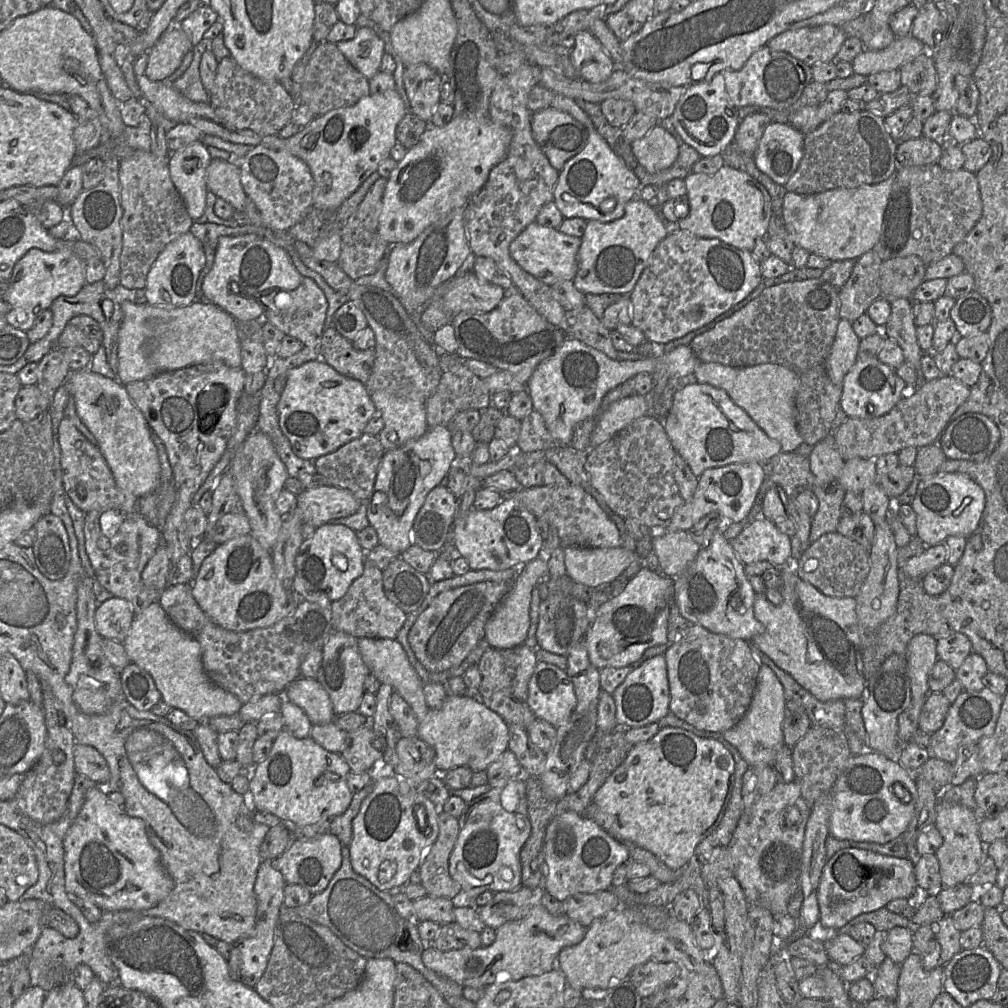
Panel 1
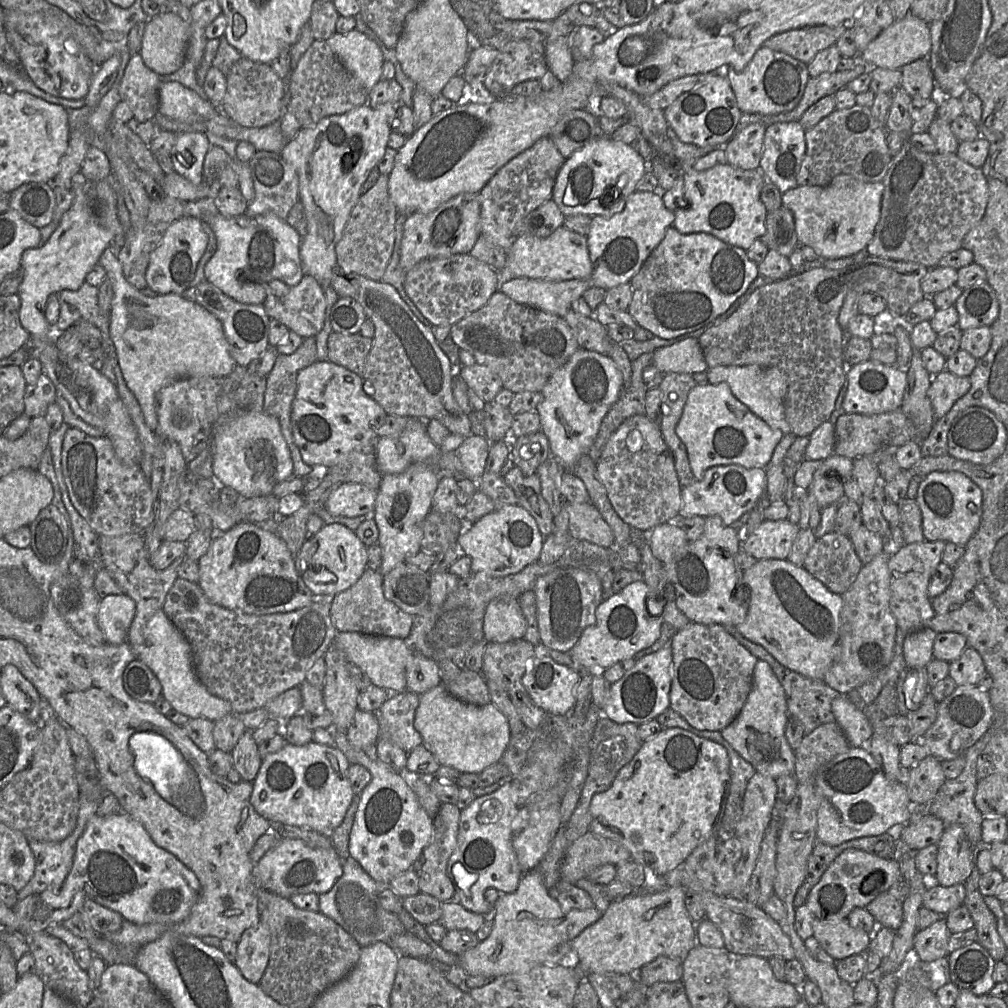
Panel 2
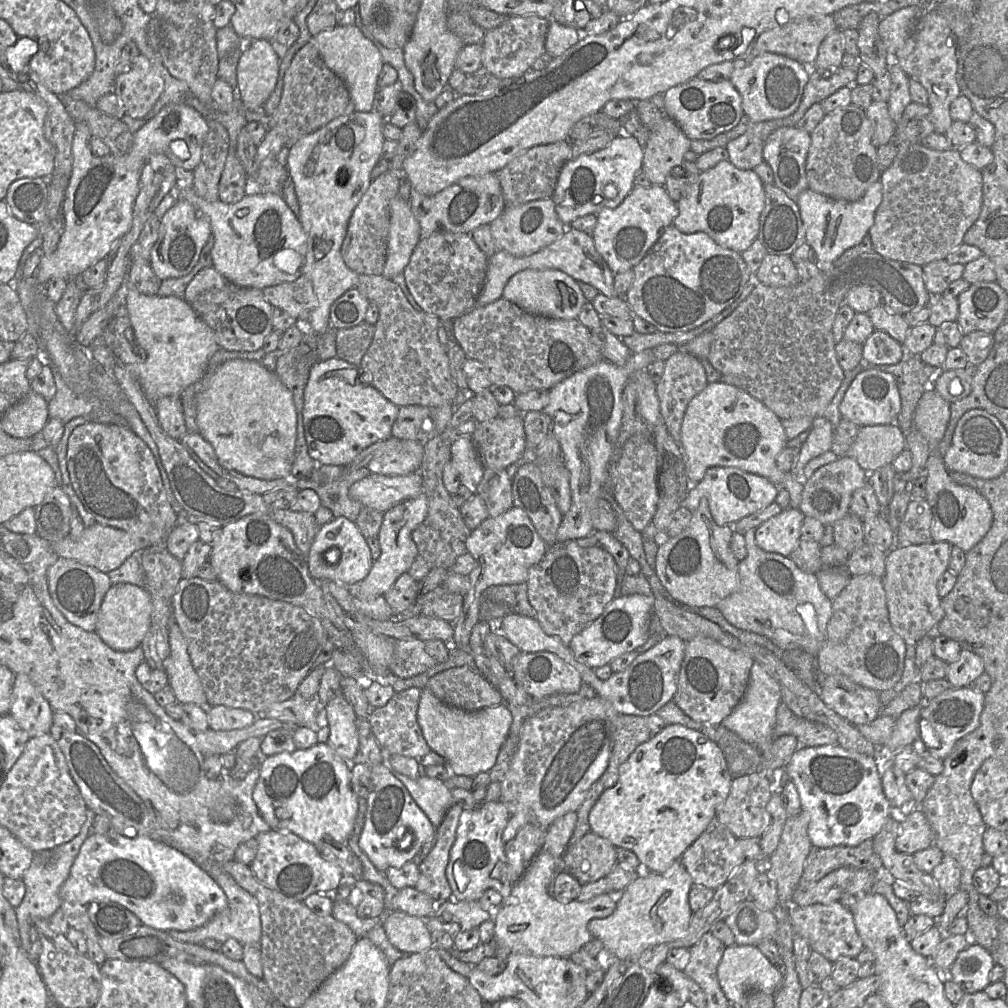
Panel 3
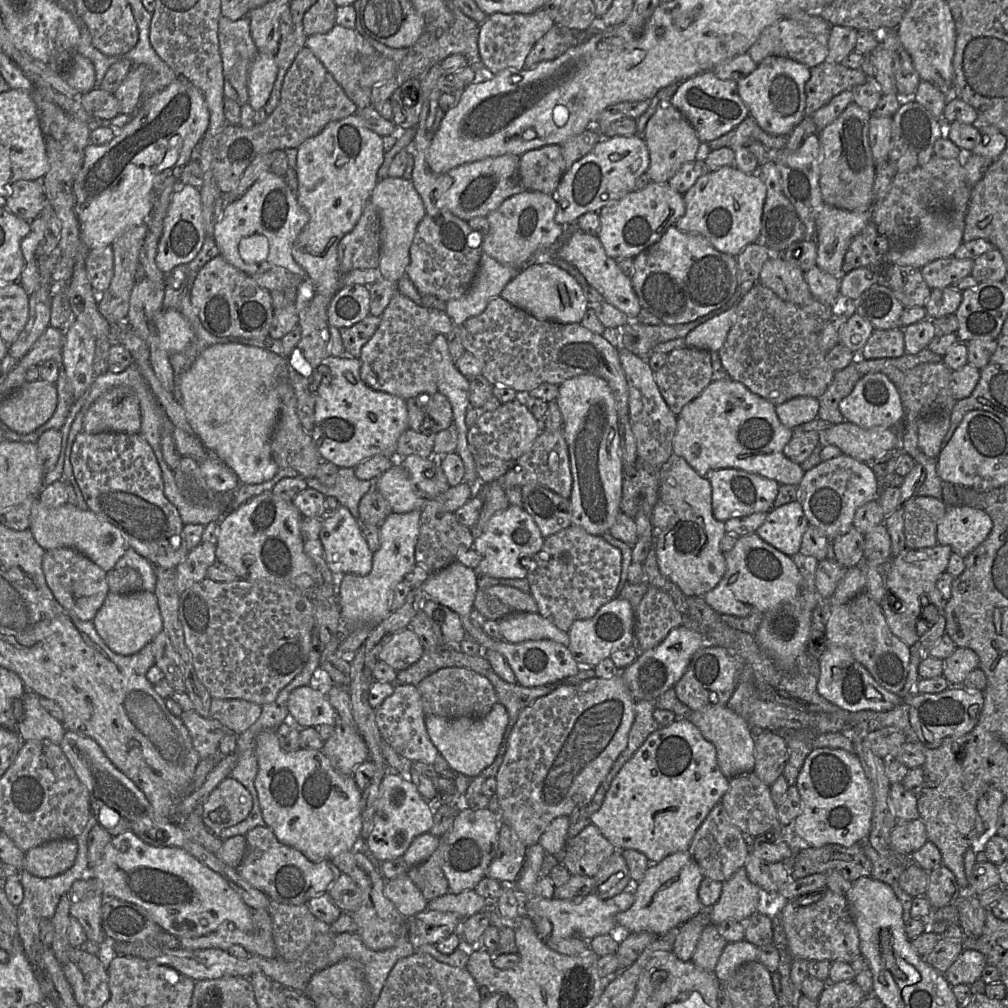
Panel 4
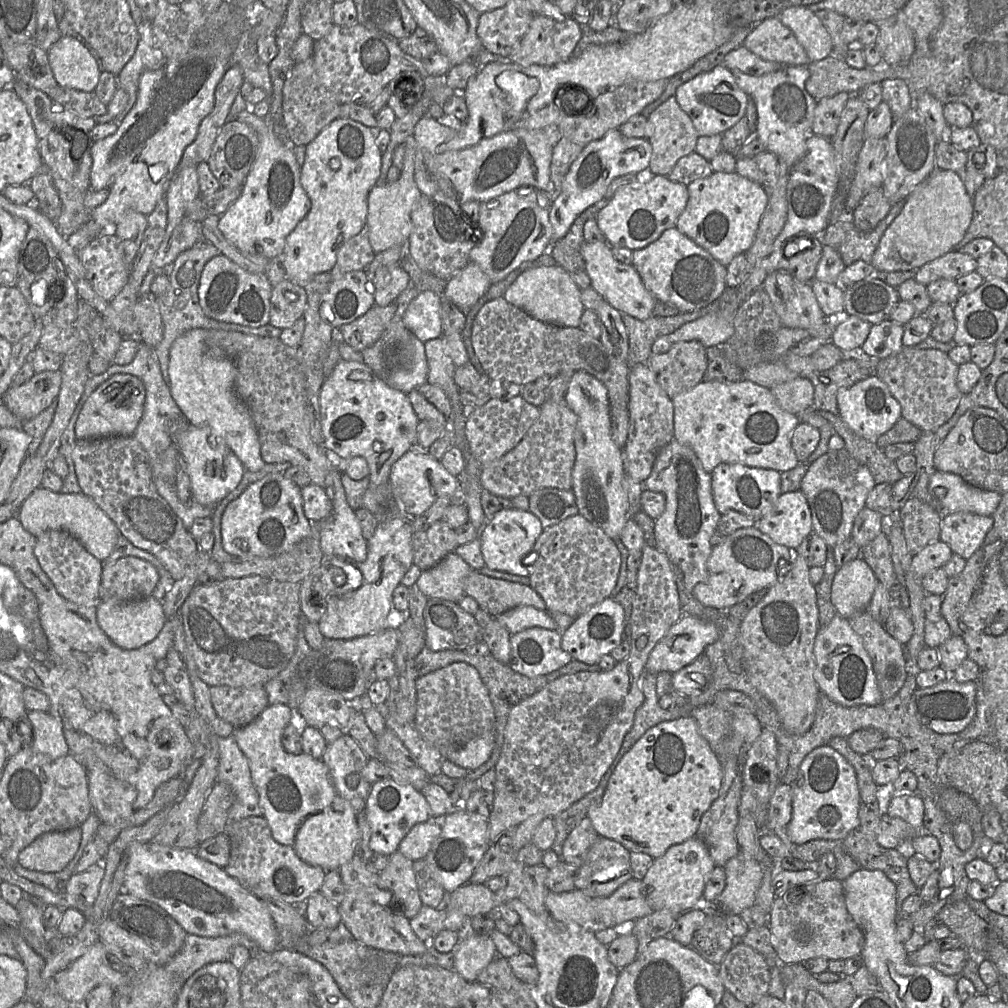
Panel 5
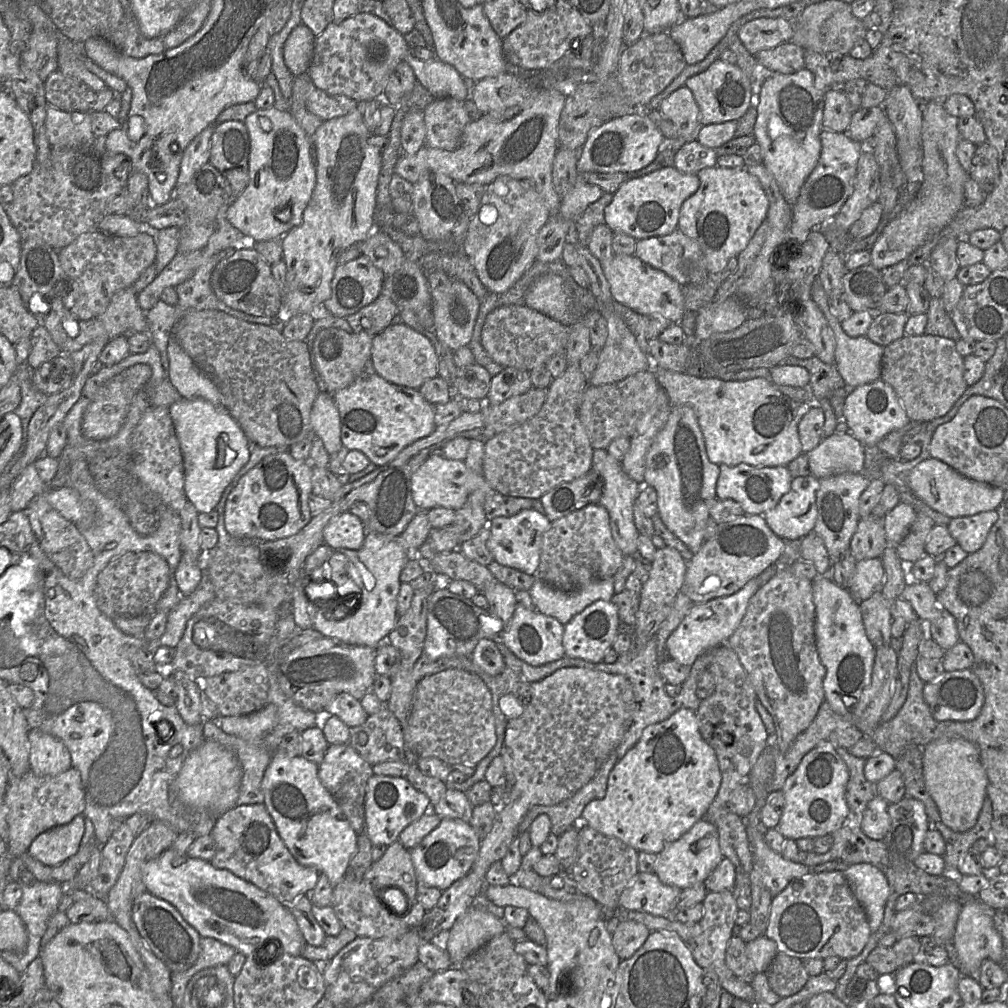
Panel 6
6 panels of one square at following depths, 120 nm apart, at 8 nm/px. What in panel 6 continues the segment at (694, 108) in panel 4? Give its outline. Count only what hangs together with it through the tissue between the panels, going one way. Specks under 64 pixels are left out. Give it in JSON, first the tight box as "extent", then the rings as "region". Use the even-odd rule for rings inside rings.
{"extent":[687,60,751,126],"region":[[[715,60],[705,71],[687,79],[688,87],[699,108],[701,126],[738,119],[751,106],[751,81],[736,64]]]}

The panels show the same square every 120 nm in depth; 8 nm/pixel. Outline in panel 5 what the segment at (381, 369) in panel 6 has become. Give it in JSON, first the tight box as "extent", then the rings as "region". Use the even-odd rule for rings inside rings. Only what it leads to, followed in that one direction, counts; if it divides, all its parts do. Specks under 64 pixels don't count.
{"extent":[385,332,428,394],"region":[[[409,332],[406,347],[399,355],[399,365],[387,373],[385,381],[390,387],[408,394],[427,383],[428,372],[425,343]]]}

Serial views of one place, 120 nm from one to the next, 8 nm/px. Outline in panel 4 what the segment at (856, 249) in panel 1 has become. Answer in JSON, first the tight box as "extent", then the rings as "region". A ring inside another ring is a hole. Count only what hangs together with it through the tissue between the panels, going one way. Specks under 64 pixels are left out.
{"extent":[815,203,871,276],"region":[[[824,203],[815,219],[816,265],[842,276],[842,263],[850,241],[871,221],[871,210],[847,211]]]}

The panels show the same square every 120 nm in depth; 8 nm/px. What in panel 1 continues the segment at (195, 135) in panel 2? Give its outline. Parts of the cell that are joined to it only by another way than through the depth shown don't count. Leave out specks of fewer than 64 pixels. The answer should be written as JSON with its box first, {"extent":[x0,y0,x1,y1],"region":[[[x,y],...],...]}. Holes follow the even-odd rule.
{"extent":[169,141,211,221],"region":[[[201,141],[171,152],[169,156],[171,180],[193,221],[205,210],[208,191],[205,175],[211,159],[207,146]]]}

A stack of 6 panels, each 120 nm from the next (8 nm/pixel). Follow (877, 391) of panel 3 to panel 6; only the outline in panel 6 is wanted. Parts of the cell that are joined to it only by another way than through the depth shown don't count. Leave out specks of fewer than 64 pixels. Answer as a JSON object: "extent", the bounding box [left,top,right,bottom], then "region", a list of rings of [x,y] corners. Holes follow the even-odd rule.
{"extent":[843,379,910,446],"region":[[[881,379],[869,384],[849,388],[843,408],[843,421],[849,432],[864,446],[876,444],[890,432],[910,422],[893,389]]]}

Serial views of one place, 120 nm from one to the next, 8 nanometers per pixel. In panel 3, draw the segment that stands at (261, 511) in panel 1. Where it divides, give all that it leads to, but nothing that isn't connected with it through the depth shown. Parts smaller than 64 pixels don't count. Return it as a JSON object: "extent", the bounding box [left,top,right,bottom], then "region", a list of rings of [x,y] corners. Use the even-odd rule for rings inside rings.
{"extent":[194,359,297,480],"region":[[[233,359],[212,372],[206,387],[201,385],[200,380],[194,386],[199,433],[211,444],[223,467],[262,480],[290,477],[295,459],[297,411],[292,392],[274,371],[269,371],[259,361]]]}

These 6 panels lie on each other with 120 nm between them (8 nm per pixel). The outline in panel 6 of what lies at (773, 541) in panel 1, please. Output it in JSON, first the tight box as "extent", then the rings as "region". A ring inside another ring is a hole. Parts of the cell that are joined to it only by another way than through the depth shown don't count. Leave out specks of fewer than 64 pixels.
{"extent":[763,475,819,541],"region":[[[813,475],[792,480],[789,491],[763,518],[771,531],[787,541],[801,540],[813,531],[817,519],[819,480]]]}

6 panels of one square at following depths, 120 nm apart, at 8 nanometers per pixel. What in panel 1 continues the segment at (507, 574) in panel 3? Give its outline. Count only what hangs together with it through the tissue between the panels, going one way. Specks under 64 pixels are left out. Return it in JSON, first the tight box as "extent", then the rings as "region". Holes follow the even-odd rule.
{"extent":[451,498,544,570],"region":[[[504,498],[491,510],[473,509],[451,527],[456,553],[465,558],[470,570],[506,570],[525,566],[538,557],[544,540],[537,531],[537,518],[514,498]]]}

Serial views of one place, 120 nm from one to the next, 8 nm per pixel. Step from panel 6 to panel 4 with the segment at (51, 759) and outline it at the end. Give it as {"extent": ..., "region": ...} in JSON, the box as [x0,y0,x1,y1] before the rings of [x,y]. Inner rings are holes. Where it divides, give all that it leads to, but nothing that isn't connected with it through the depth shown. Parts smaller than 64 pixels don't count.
{"extent":[18,690,66,744],"region":[[[27,690],[22,696],[24,718],[18,722],[18,734],[21,739],[50,740],[59,744],[66,729],[62,722],[51,716],[40,703],[40,696],[32,690]]]}

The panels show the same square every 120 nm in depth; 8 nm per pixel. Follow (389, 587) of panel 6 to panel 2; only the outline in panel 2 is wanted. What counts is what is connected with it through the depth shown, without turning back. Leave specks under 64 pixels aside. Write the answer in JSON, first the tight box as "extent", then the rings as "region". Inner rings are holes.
{"extent":[373,463,437,576],"region":[[[414,463],[399,474],[382,475],[373,510],[379,530],[377,543],[382,549],[382,563],[378,570],[382,576],[404,562],[406,557],[420,551],[422,523],[431,510],[437,485],[436,471],[424,463]]]}

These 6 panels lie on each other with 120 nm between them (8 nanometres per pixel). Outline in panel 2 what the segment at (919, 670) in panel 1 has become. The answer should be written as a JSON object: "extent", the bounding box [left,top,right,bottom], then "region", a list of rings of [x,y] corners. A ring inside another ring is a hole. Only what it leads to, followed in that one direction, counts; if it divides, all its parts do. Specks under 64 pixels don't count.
{"extent":[903,628,937,669],"region":[[[921,628],[908,633],[904,640],[903,655],[907,669],[925,668],[933,657],[933,646],[937,633]]]}

